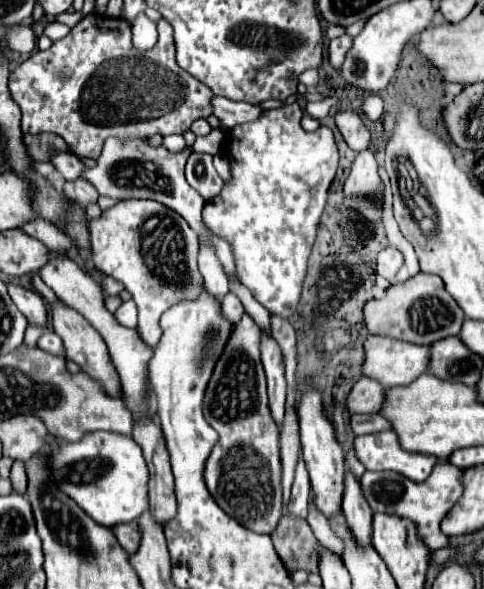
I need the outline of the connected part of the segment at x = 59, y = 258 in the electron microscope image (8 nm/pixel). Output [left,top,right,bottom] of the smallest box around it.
[39,252,153,416]

